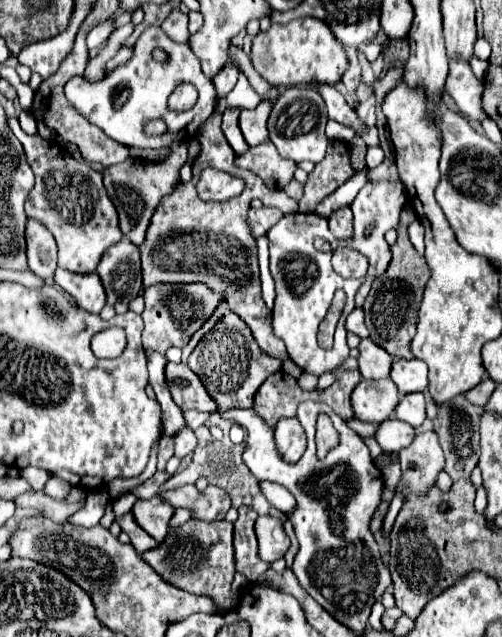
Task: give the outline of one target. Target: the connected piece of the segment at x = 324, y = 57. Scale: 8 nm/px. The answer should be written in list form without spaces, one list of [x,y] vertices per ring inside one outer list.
[[[300,17],[288,25],[272,23],[268,31],[260,31],[252,41],[250,61],[252,67],[274,87],[296,87],[312,83],[334,85],[348,69],[348,59],[342,43],[336,43],[336,37],[332,31],[328,31],[326,23],[320,23],[320,19],[312,17]]]

